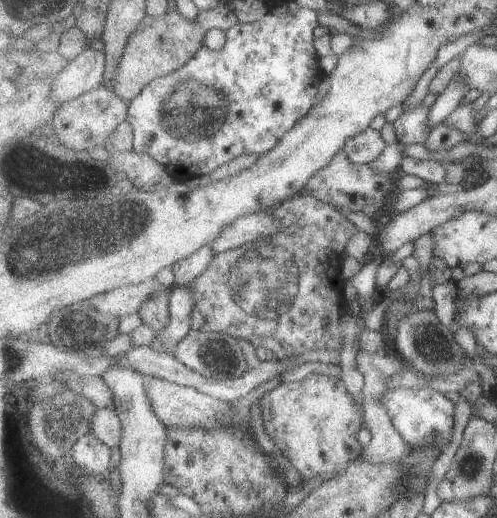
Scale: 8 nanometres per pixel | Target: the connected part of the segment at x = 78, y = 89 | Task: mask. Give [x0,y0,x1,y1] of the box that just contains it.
[53,48,108,103]

